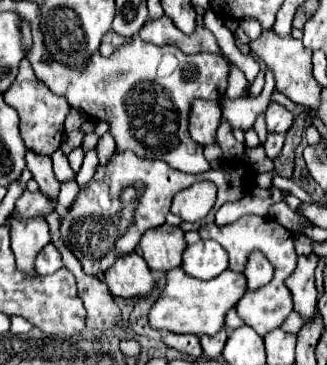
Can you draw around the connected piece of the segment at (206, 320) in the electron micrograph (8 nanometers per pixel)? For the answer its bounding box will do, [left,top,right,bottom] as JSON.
[149,267,247,335]

